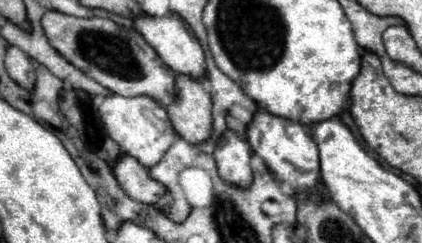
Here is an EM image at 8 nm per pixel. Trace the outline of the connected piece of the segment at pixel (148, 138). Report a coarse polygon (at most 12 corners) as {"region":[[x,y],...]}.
{"region":[[148,96],[98,106],[108,136],[144,168],[178,138]]}

